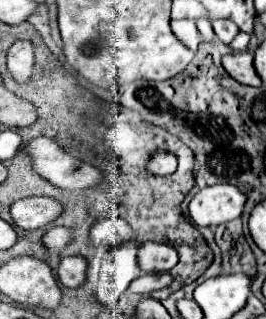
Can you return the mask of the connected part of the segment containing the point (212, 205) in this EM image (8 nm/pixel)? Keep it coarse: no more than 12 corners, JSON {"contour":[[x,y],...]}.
{"contour":[[223,183],[189,203],[199,227],[217,227],[243,213],[247,195]]}

